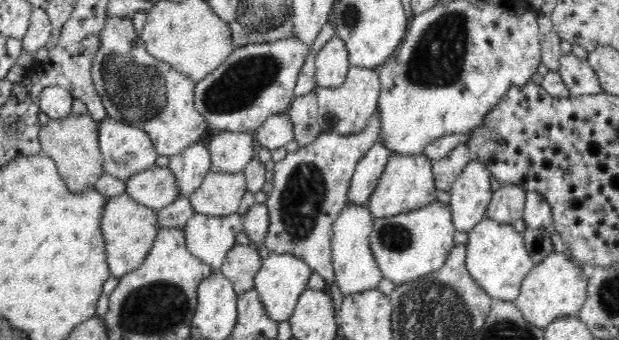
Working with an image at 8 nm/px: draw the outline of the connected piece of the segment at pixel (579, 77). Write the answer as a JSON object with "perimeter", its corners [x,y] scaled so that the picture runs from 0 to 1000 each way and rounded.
{"perimeter":[[[926,156],[905,171],[905,224],[914,241],[921,282],[966,276],[973,271],[963,212],[948,176],[937,176]]]}

